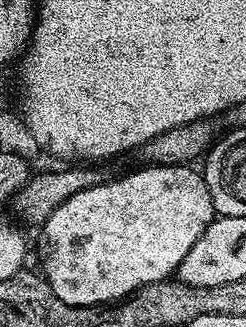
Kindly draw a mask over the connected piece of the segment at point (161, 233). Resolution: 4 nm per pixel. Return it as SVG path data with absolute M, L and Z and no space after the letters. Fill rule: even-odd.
M151 164L143 167L147 168L139 168L136 172L127 172L124 176L123 173L116 175L114 180L105 182L101 186L89 186L89 190L81 190L77 194L73 194L73 198L61 202L61 206L57 206L57 210L53 210L53 214L49 214L49 218L41 226L43 240L47 243L43 248L41 272L47 285L51 287L53 294L57 294L57 298L61 298L61 302L82 308L94 307L97 304L110 304L116 300L122 300L124 296L136 292L138 288L149 282L174 277L181 266L181 258L185 258L185 254L189 254L193 242L197 242L197 238L201 238L205 226L209 226L209 222L215 219L217 213L213 206L213 198L209 194L209 186L205 186L202 171L195 169L194 172L191 169L194 167L187 164Z

